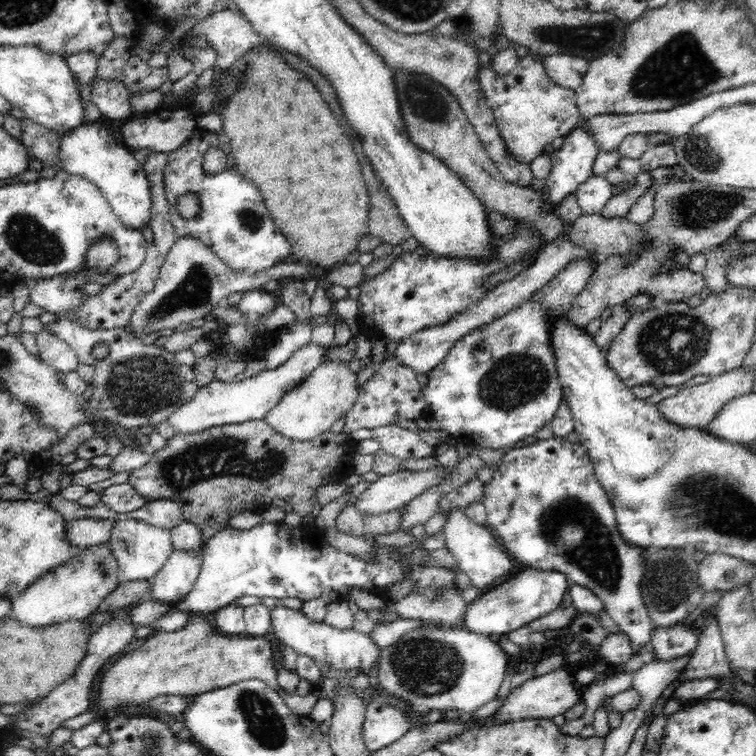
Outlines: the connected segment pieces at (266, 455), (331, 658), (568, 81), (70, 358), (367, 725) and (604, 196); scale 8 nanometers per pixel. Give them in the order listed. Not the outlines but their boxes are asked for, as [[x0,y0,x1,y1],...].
[[128,419,356,541],[270,606,382,675],[540,54,589,90],[35,326,80,373],[362,700,410,752],[575,175,615,214]]

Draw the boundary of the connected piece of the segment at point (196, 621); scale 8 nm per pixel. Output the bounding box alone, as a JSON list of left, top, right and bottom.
[93,614,279,712]

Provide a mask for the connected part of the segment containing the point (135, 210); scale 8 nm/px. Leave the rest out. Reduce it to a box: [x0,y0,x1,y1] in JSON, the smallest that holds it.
[60,122,152,230]

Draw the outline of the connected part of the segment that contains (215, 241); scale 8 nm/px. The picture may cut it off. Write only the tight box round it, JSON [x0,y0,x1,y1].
[165,129,292,273]

